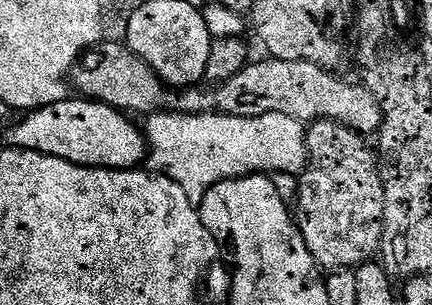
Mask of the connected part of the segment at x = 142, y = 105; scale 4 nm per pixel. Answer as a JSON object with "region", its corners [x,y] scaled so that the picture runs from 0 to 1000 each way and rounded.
{"region":[[[243,128],[197,164],[169,213],[164,279],[176,302],[178,292],[188,302],[181,308],[190,321],[252,344],[292,377],[352,377],[398,361],[403,348],[412,370],[523,370],[537,384],[606,384],[620,370],[644,370],[699,403],[745,390],[787,397],[838,443],[870,439],[889,397],[882,334],[859,311],[843,275],[806,279],[764,230],[729,207],[611,193],[597,213],[569,213],[563,236],[525,259],[516,279],[475,292],[440,285],[407,305],[296,144],[273,134]]]}

